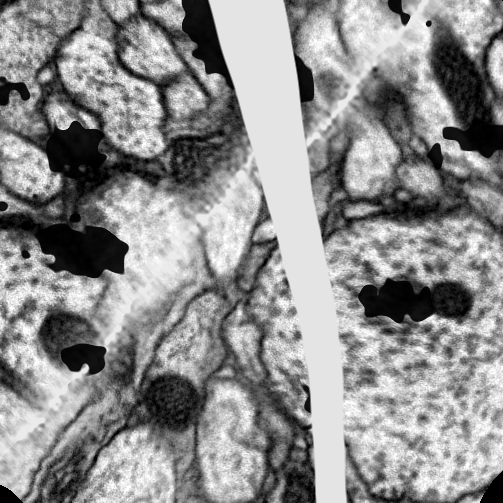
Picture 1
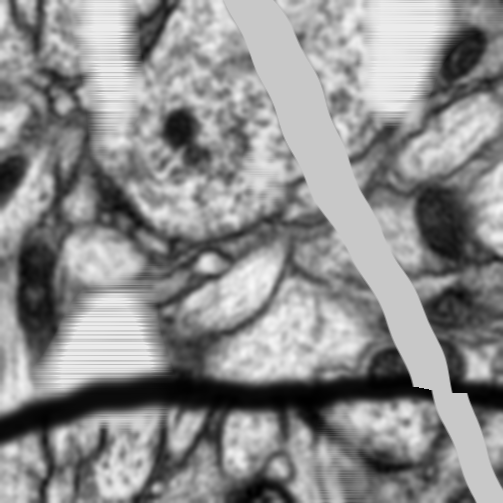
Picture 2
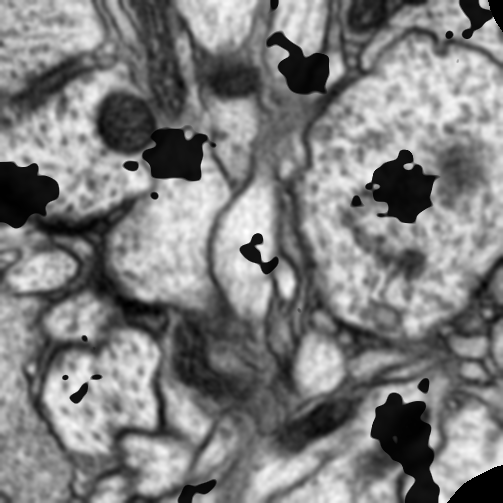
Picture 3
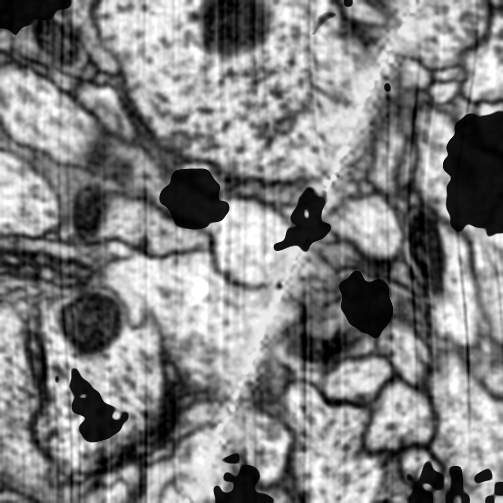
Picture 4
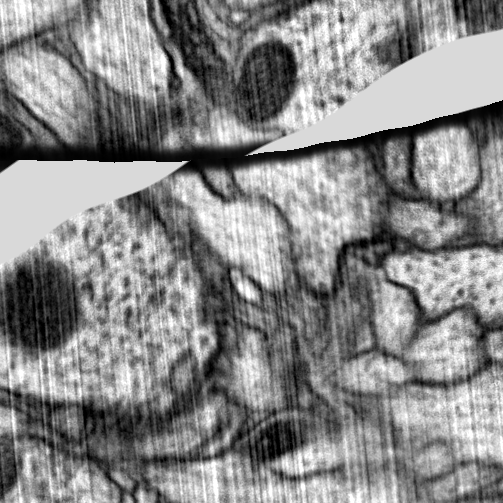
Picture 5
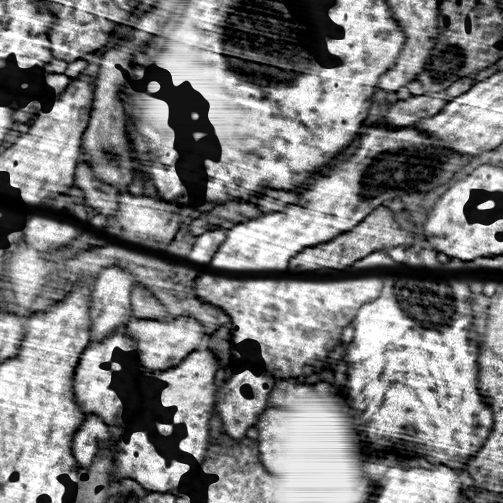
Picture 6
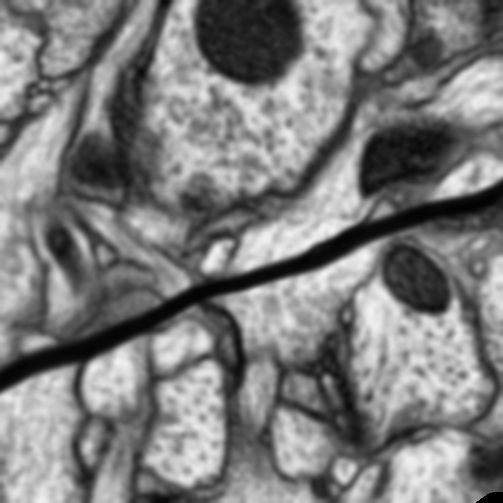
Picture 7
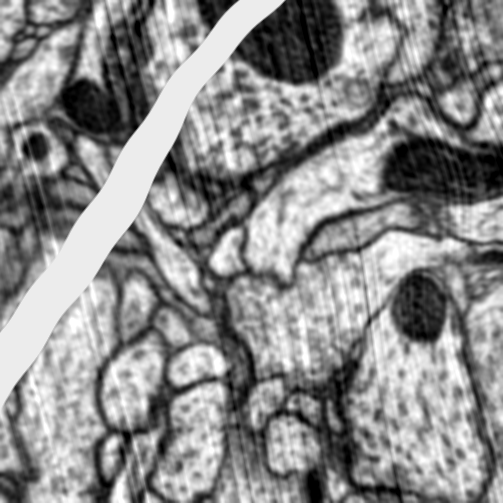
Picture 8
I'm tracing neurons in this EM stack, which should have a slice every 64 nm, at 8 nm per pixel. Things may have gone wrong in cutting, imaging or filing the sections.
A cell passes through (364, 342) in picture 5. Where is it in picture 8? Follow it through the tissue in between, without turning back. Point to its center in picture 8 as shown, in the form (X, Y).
(175, 330)

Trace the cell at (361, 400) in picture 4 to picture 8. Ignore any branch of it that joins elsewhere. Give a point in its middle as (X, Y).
(203, 362)

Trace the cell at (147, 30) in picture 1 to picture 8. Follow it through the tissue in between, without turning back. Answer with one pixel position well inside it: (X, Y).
(132, 386)

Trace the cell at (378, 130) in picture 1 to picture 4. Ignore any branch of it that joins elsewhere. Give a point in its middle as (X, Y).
(373, 226)

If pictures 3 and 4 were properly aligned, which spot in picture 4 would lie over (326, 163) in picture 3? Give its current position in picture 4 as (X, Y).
(211, 144)

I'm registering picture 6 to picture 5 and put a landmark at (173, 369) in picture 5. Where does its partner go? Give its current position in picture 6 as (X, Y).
(157, 150)

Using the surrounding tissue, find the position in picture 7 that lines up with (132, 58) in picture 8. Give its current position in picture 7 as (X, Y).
(141, 103)

